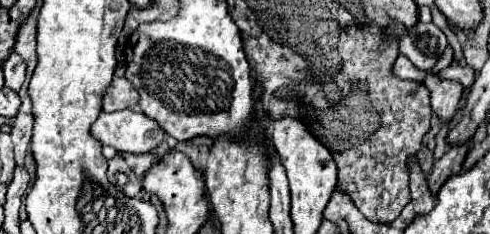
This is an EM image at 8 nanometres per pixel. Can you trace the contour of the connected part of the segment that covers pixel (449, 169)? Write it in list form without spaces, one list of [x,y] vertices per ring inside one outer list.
[[[457,144],[457,146],[453,146],[449,152],[445,152],[443,158],[439,158],[439,160],[433,164],[433,168],[431,168],[429,176],[427,176],[429,188],[431,188],[431,194],[433,194],[433,196],[439,192],[439,188],[443,186],[443,182],[445,182],[449,176],[455,176],[455,174],[459,174],[459,172],[463,170],[463,160],[465,160],[465,156],[467,156],[469,146],[471,146],[471,144]]]

